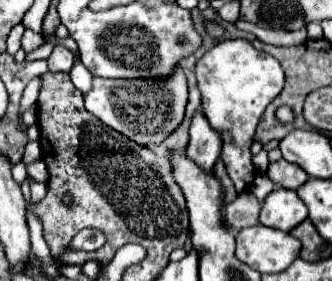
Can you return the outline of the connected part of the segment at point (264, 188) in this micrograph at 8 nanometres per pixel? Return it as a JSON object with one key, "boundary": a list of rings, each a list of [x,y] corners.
{"boundary":[[[256,175],[254,183],[252,183],[252,193],[258,197],[258,201],[264,201],[264,197],[274,189],[274,183],[266,177],[266,175]]]}

